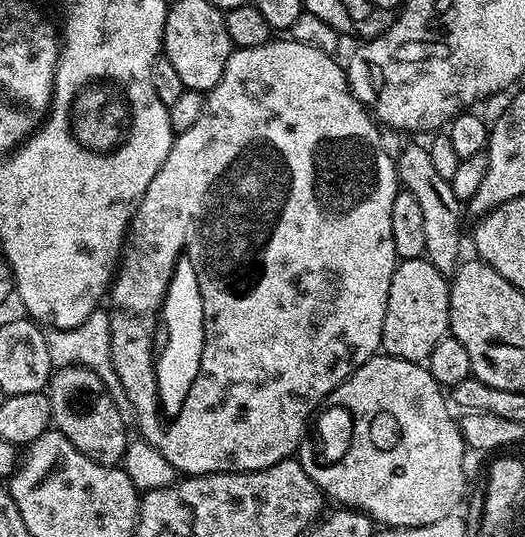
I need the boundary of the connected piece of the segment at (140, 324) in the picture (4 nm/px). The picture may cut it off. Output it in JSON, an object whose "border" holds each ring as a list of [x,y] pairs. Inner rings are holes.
{"border":[[[274,37],[270,42],[255,47],[240,47],[231,50],[224,73],[220,81],[206,95],[204,113],[184,133],[175,135],[174,144],[170,147],[168,157],[164,157],[164,165],[152,177],[152,185],[142,194],[142,200],[134,210],[134,215],[126,227],[126,238],[122,240],[120,258],[108,291],[108,310],[110,313],[110,348],[112,349],[112,365],[116,369],[116,377],[120,385],[124,385],[124,393],[130,402],[129,410],[134,411],[134,419],[138,422],[137,433],[146,443],[154,446],[163,455],[164,459],[174,467],[175,472],[186,477],[195,475],[212,475],[228,471],[259,471],[264,467],[271,467],[282,459],[289,459],[297,452],[303,442],[302,430],[307,430],[308,420],[312,412],[329,396],[330,392],[354,370],[360,363],[366,362],[382,346],[382,322],[384,309],[388,297],[388,285],[396,266],[394,242],[390,225],[391,203],[400,190],[398,169],[392,155],[382,148],[382,139],[378,136],[380,127],[372,118],[371,112],[363,107],[361,101],[350,92],[346,81],[346,72],[341,62],[337,63],[330,55],[325,55],[318,47],[309,47],[306,43],[297,43],[290,37]]]}

